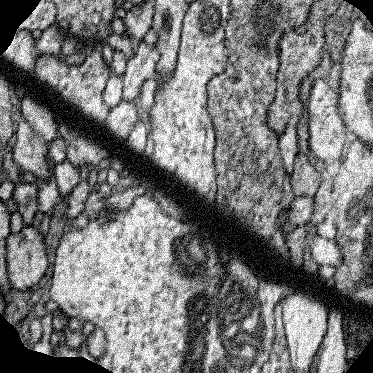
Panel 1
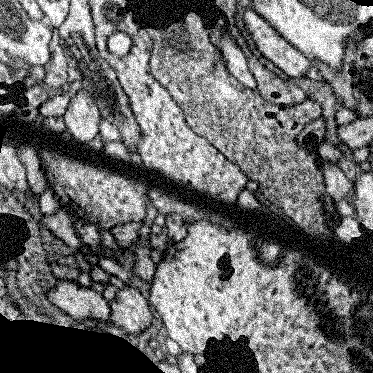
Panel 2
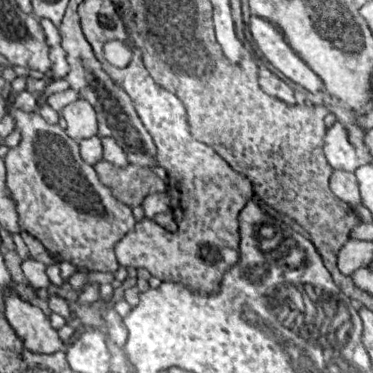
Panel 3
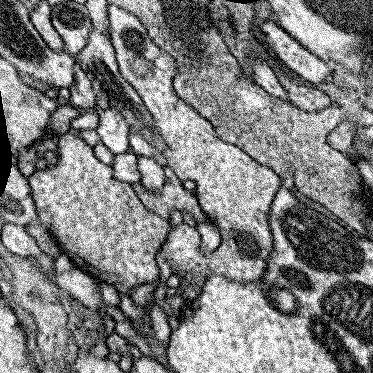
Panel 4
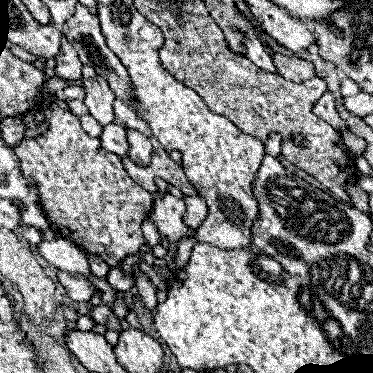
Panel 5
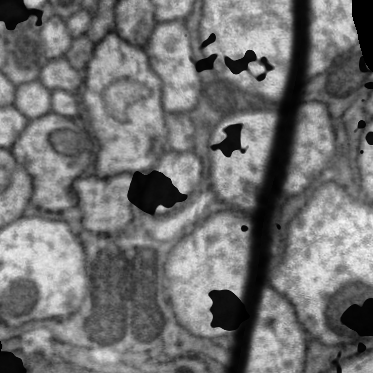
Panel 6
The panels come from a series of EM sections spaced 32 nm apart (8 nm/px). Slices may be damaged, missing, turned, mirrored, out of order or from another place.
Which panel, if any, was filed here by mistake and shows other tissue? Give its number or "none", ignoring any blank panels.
6

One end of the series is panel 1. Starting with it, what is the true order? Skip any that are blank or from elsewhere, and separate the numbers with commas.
1, 5, 4, 2, 3

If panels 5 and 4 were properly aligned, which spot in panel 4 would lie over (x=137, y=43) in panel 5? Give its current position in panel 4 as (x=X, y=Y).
(x=151, y=72)

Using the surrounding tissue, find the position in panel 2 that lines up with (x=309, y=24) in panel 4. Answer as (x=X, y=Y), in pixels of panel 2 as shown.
(x=290, y=12)

